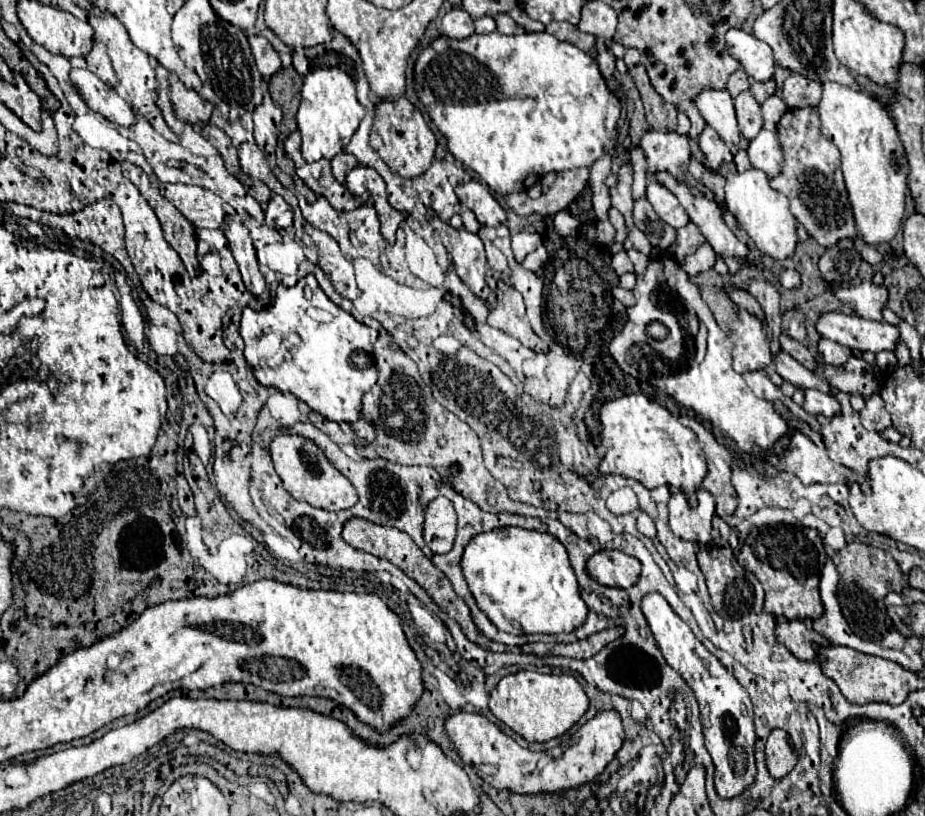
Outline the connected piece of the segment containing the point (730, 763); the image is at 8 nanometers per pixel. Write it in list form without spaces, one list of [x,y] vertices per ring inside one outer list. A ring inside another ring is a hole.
[[[649,592],[641,600],[641,610],[655,636],[655,642],[671,668],[675,668],[687,686],[693,690],[703,722],[705,746],[715,764],[715,790],[721,798],[735,798],[755,782],[755,728],[753,706],[747,690],[735,680],[735,676],[695,638],[691,628],[677,616],[669,602],[659,592]]]

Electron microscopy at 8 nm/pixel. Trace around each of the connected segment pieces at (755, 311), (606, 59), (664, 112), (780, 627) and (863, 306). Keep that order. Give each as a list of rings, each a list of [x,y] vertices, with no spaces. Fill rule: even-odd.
[[[727,290],[727,294],[731,296],[731,300],[733,300],[737,306],[749,310],[749,314],[753,314],[753,316],[757,316],[761,322],[765,322],[765,314],[763,314],[761,304],[759,304],[749,292],[745,292],[745,290]]]
[[[599,48],[599,56],[597,56],[597,64],[599,70],[605,78],[611,78],[615,74],[615,56],[611,54],[611,50],[607,48]]]
[[[637,64],[629,70],[629,74],[635,80],[635,86],[641,94],[643,106],[645,106],[645,114],[647,114],[647,122],[653,130],[675,130],[677,128],[677,108],[673,108],[671,104],[667,106],[663,102],[663,98],[655,92],[655,88],[649,82],[649,76],[645,72],[643,64]]]
[[[802,620],[781,621],[775,627],[775,636],[783,642],[793,655],[802,661],[812,661],[817,658],[812,644],[830,645],[829,641],[813,629],[807,628]]]
[[[863,282],[855,288],[829,288],[843,304],[851,306],[857,316],[867,320],[881,320],[881,308],[887,306],[887,288]]]

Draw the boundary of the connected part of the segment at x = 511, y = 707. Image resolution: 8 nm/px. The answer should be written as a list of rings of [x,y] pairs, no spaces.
[[[517,672],[499,680],[497,688],[491,692],[489,708],[497,720],[505,722],[527,742],[547,742],[565,734],[575,722],[579,722],[589,708],[589,700],[571,674]]]

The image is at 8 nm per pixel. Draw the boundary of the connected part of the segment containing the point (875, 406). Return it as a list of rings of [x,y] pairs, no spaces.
[[[873,394],[873,396],[867,400],[865,408],[863,408],[859,414],[861,414],[861,422],[863,422],[863,426],[865,426],[867,430],[883,432],[885,428],[891,426],[891,416],[889,416],[889,412],[885,410],[883,400],[881,400],[879,394]]]

